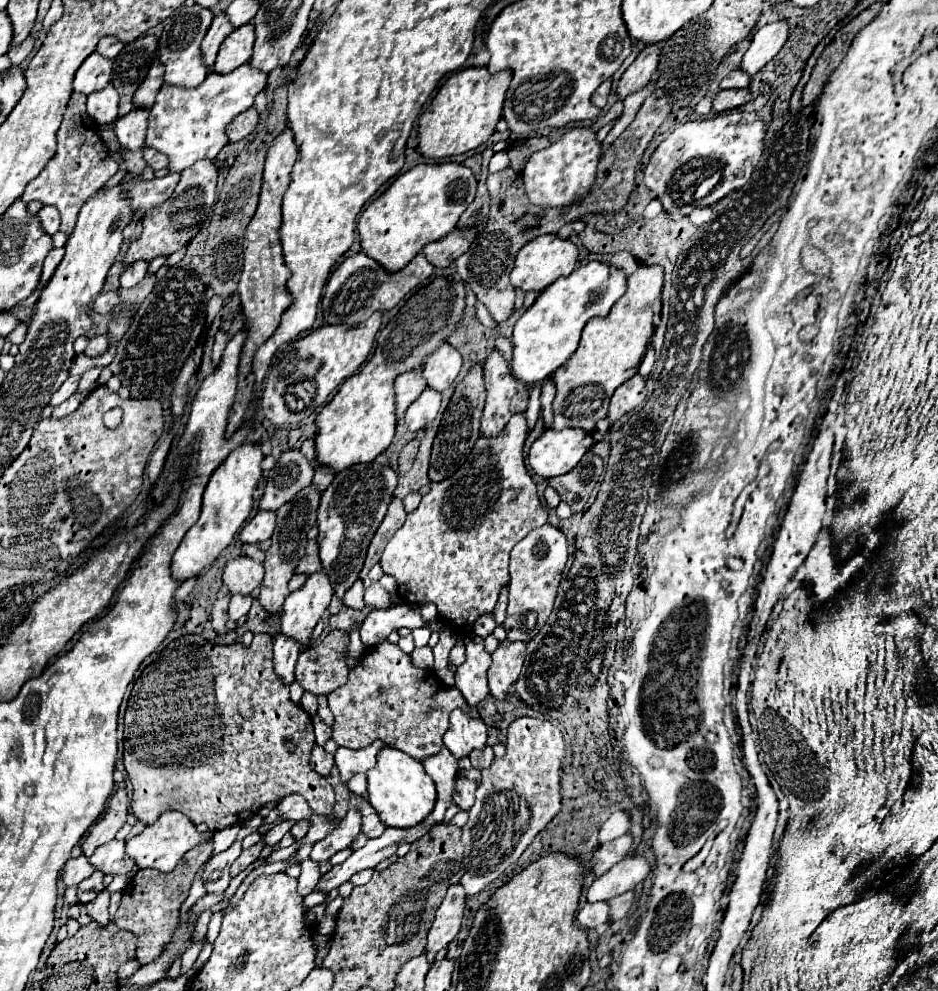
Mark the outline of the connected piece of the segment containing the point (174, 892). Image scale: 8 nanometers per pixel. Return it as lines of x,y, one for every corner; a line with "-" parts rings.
198,826
198,830
202,834
208,834
208,838
200,840
198,846
194,846
194,850
190,850
190,854
186,854
186,858
182,858
182,862
178,862
178,866
172,872
138,870
138,874
132,878
132,882
126,886
122,894
122,904
118,912
112,916
114,924
120,930
128,930
136,936
136,960
140,964
148,964
154,958
158,958
158,954
162,954
166,942
170,942
170,934
174,926
178,924
180,908
188,898
196,872
212,856
212,850
214,850
212,832
206,826

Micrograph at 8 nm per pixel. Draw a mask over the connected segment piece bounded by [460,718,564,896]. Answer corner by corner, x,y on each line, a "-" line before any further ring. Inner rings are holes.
518,718
508,728
508,744
506,744
506,756
500,760
494,760
490,768
482,770
482,784
476,790
476,804
472,806
470,820
462,828
462,844
466,848
464,852
464,876
462,886
466,886
466,894
474,896
482,888
486,888
490,882
494,882
510,864
514,864
526,846
534,840
534,836
558,814
560,810
560,766
564,758
564,736
562,732
544,720
536,718

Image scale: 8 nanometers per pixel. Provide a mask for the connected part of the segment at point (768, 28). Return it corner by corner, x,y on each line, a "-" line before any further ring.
778,20
772,24
762,26
754,36
748,52
742,60
742,70
754,76
762,66
766,66
786,44
790,26
786,20

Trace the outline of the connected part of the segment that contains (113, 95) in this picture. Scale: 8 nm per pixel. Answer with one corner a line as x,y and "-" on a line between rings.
108,84
106,88
88,94
88,114
98,124
114,124
118,120
118,102
120,94
112,84

